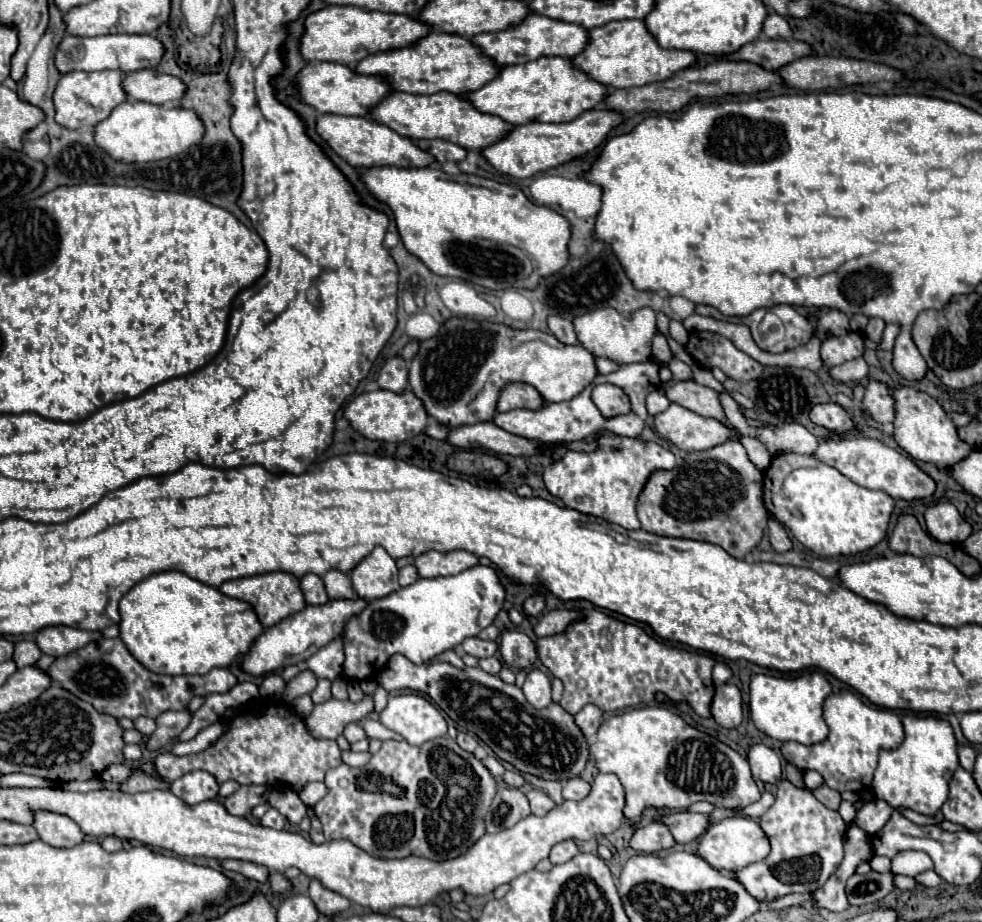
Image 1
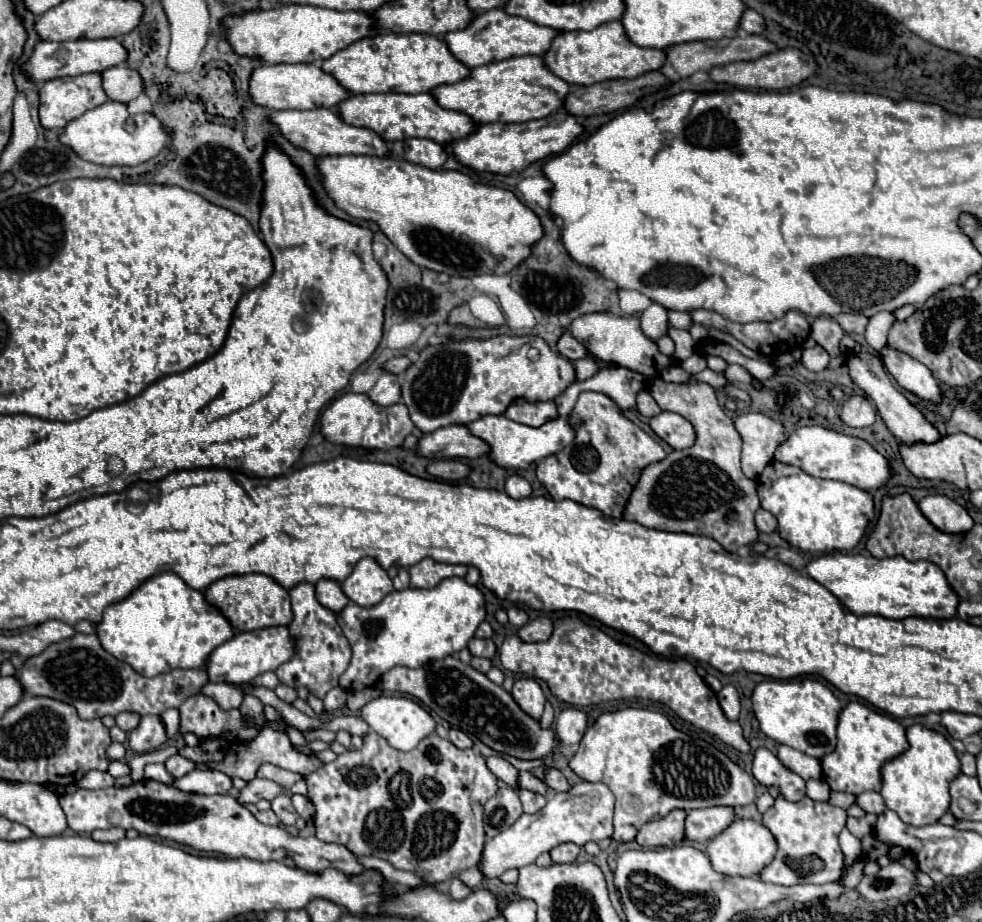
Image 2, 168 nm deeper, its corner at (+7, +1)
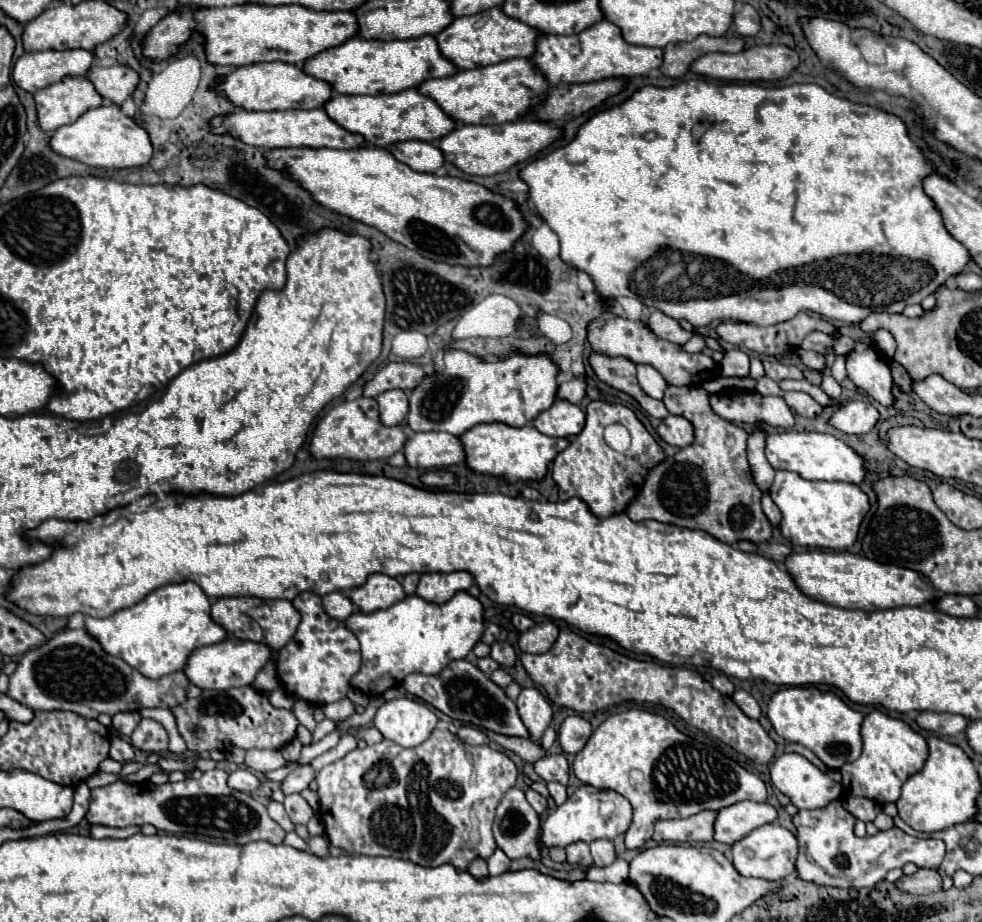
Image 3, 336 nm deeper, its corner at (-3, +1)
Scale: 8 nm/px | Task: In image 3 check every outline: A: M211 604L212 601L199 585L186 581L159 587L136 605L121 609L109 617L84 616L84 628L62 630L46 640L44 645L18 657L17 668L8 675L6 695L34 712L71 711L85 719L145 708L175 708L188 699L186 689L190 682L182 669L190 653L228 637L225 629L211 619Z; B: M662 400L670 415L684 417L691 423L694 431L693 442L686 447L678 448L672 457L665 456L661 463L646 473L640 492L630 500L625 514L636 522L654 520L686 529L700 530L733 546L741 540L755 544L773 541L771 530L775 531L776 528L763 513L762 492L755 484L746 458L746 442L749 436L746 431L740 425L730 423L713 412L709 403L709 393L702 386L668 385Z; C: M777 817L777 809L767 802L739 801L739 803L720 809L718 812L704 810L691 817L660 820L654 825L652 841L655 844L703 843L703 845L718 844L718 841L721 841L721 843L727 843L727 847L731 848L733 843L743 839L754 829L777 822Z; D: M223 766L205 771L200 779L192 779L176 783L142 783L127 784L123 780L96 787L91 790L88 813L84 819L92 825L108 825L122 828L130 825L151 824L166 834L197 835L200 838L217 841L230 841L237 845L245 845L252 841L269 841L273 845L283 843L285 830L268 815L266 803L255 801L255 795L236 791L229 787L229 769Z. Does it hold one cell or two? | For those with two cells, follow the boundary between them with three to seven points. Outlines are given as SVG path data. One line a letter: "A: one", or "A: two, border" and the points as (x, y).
A: two, border (84, 627), (107, 653), (122, 658), (149, 678), (159, 678), (174, 670), (181, 671)
B: one
C: two, border (717, 812), (713, 823), (714, 842)
D: one

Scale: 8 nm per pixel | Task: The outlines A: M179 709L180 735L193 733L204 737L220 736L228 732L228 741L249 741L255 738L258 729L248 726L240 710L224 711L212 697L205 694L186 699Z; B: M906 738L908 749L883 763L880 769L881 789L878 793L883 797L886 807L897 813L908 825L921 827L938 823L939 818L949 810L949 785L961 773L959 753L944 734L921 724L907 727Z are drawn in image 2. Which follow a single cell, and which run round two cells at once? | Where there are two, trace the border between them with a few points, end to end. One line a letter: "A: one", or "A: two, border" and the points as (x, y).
A: one
B: one

